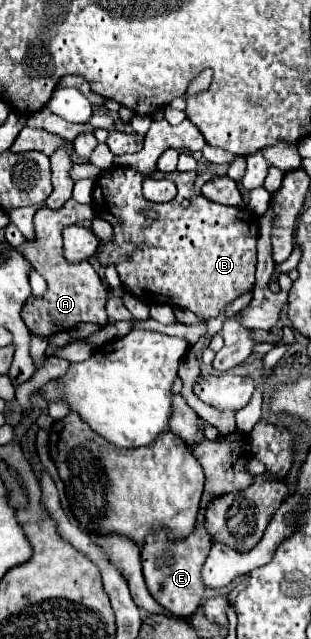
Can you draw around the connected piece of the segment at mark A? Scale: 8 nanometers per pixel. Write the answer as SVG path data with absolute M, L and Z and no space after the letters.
M74 198L66 200L66 204L58 210L40 208L34 214L34 228L36 228L36 244L26 242L20 246L22 254L36 266L36 272L46 280L48 290L42 298L30 296L22 308L22 320L26 322L28 330L36 336L48 338L56 332L70 330L72 326L80 322L96 322L100 326L106 324L106 300L108 300L108 288L102 284L100 276L92 268L90 262L74 262L70 264L64 258L62 230L69 225L78 224L81 221L91 220L96 216L94 205L78 204Z

